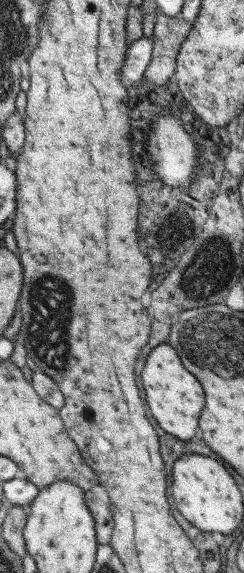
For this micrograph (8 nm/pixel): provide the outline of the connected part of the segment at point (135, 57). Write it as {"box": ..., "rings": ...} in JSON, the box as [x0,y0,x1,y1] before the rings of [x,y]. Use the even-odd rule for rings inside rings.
{"box":[123,37,154,84],"rings":[[[152,37],[133,41],[127,50],[126,66],[123,67],[123,76],[129,83],[137,84],[144,80],[144,74],[152,63],[154,53],[154,40]]]}

